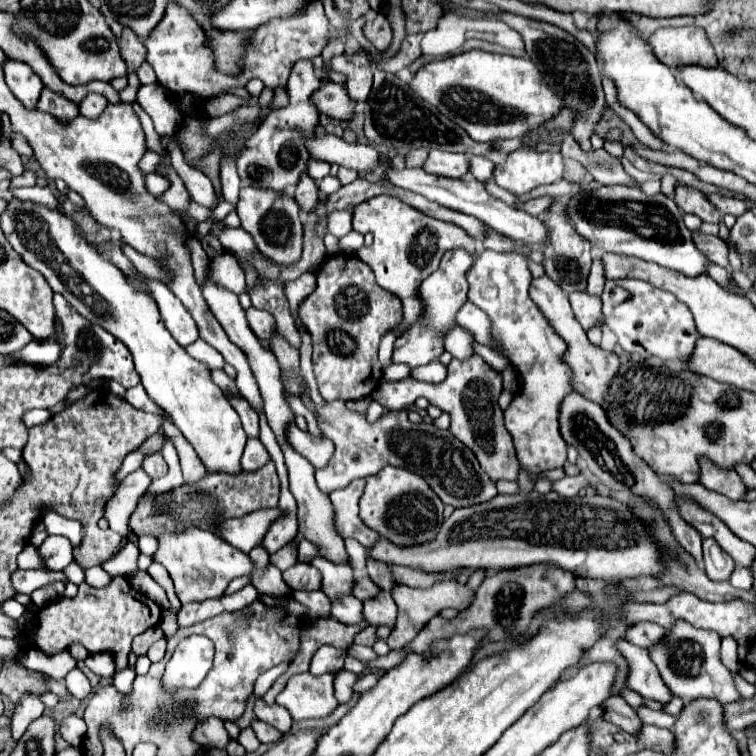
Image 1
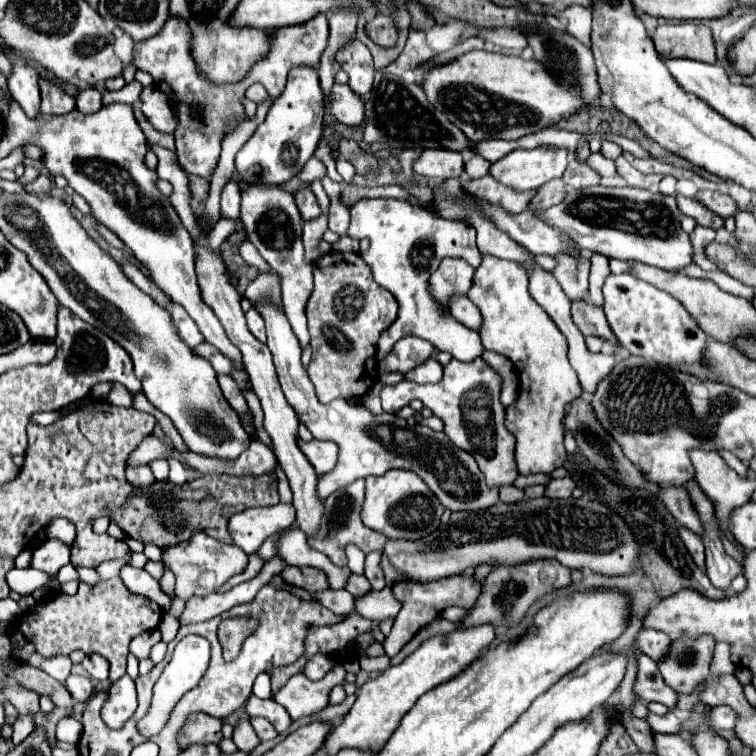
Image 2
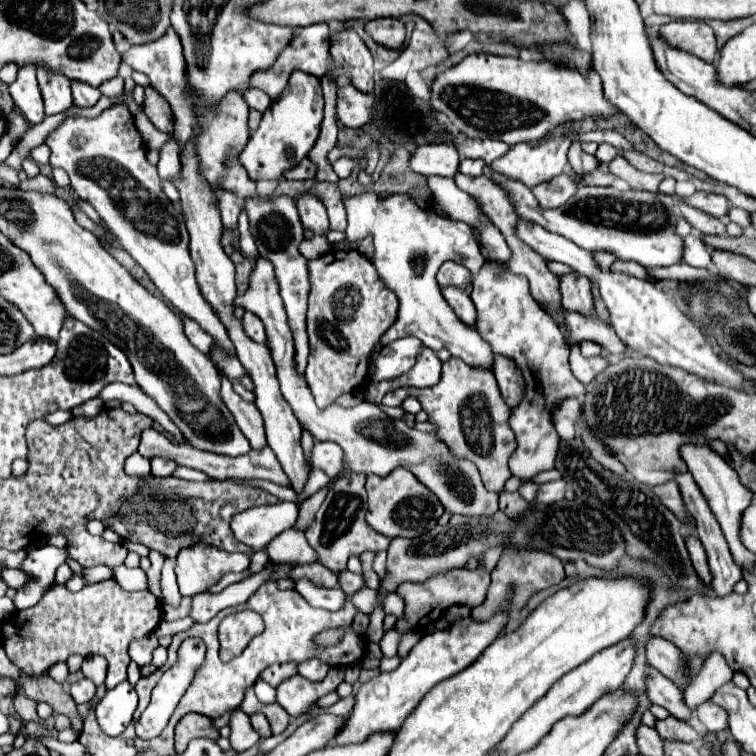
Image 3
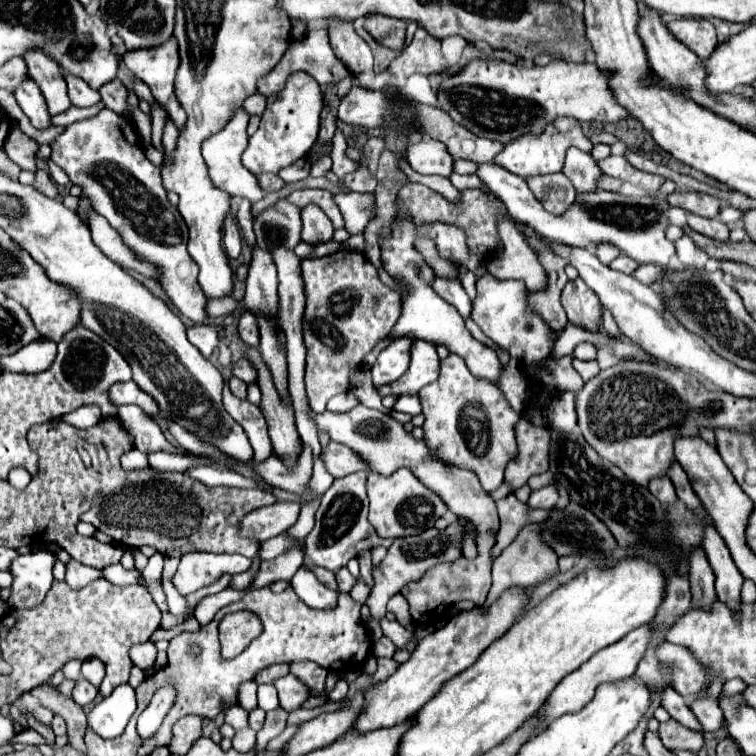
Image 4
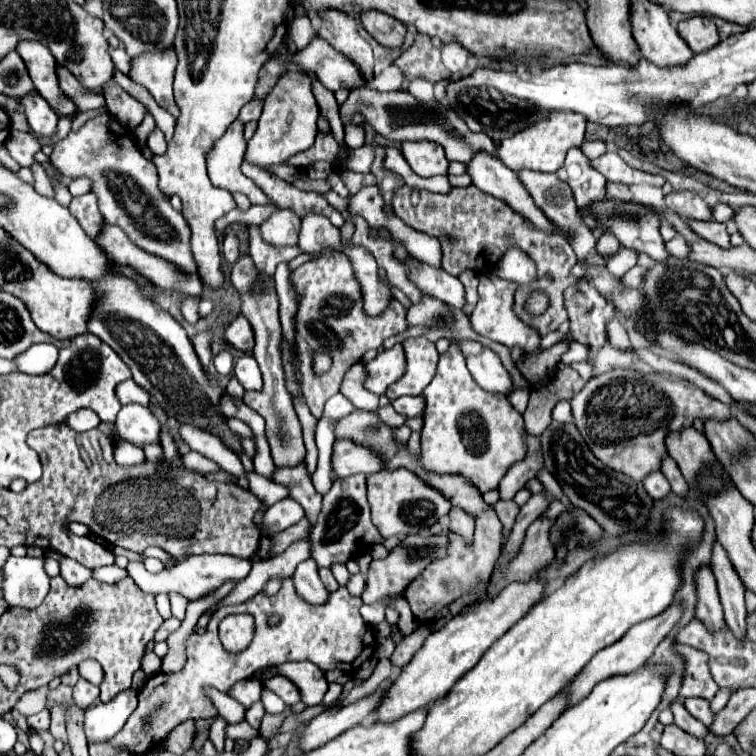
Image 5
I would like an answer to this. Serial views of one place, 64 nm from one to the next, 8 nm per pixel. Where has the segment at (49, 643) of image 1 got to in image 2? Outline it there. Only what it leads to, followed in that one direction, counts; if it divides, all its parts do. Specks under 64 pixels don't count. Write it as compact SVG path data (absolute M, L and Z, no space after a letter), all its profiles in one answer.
M120 578L102 580L94 586L80 582L80 588L74 596L56 594L50 600L42 600L34 606L32 612L22 614L10 622L8 636L14 644L12 658L16 662L26 662L28 656L36 650L42 656L70 654L74 650L84 650L86 654L96 652L108 658L110 662L110 680L118 680L126 674L126 656L128 644L134 636L152 630L162 620L162 608L140 596L132 594Z

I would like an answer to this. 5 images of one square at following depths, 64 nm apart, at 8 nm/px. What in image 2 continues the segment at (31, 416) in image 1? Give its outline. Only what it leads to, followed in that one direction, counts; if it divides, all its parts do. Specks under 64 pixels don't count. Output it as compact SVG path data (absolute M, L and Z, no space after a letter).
M38 412L32 416L30 422L36 422L36 424L42 424L42 426L48 426L52 422L56 422L64 412Z

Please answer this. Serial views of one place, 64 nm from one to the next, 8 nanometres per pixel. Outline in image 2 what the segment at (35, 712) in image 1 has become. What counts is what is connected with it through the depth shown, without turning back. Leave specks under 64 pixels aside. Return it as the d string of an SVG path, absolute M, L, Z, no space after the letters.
M28 712L28 714L20 714L16 718L16 722L14 722L14 734L12 734L12 742L14 744L20 744L28 736L30 728L34 726L34 716L36 716L34 712Z

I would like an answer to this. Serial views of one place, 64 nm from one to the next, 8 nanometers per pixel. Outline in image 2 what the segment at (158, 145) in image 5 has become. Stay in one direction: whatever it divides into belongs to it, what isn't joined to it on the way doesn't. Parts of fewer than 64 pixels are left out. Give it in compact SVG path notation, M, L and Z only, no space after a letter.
M152 84L142 90L140 98L142 98L142 112L150 124L158 132L173 134L177 126L177 117L172 104L166 100L168 96L158 86Z

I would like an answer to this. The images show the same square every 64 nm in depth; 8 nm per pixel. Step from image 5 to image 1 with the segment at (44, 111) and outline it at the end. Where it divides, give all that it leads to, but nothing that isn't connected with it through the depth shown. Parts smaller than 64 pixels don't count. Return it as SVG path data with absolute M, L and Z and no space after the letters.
M8 58L4 60L2 70L4 70L4 78L6 78L6 84L8 84L10 92L26 108L34 108L36 102L38 102L38 98L40 98L40 92L44 88L40 76L26 62L8 60Z

